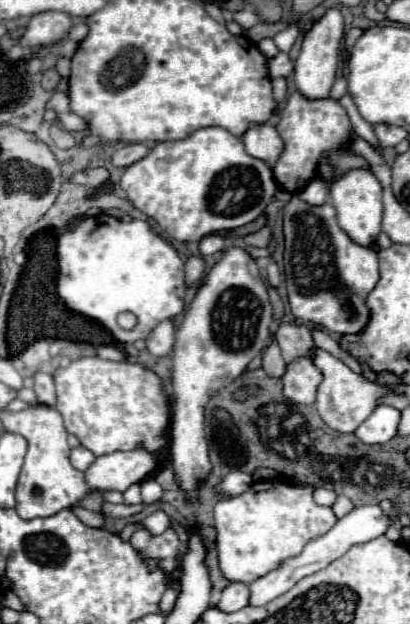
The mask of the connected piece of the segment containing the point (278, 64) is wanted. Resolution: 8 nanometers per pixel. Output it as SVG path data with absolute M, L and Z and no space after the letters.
M279 52L275 58L269 60L269 76L277 78L277 76L289 76L293 72L293 62L289 58L289 54Z

